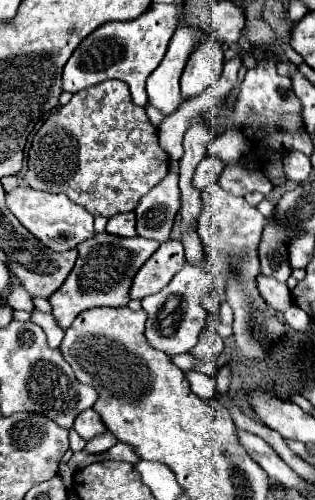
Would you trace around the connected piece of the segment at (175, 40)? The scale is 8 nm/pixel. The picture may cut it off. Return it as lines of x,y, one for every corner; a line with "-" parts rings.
180,24
172,36
170,48
162,60
162,64
150,74
146,80
146,92
152,106
164,112
174,112
178,108
178,102
182,102
180,96
180,76
182,70
192,56
192,52
200,46
202,36
210,34
210,30
204,30
202,26
192,24

